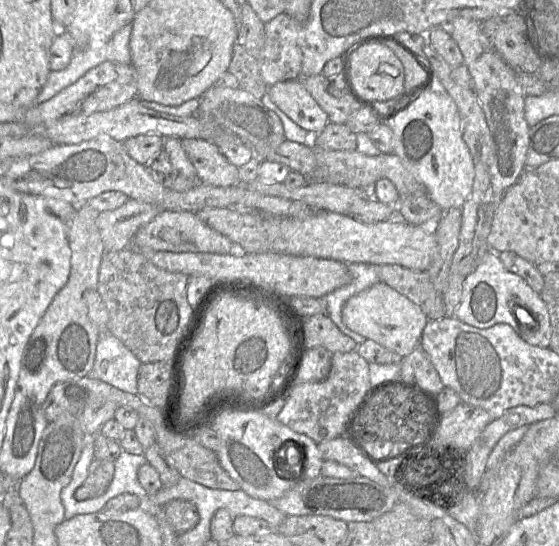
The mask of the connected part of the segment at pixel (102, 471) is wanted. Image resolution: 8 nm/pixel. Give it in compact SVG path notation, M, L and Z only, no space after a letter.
M94 459L83 484L75 491L78 501L96 498L108 489L114 475L114 461Z

